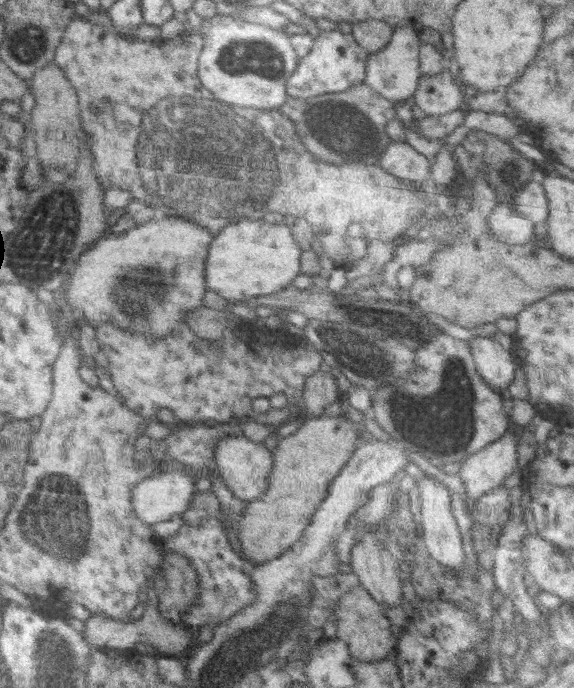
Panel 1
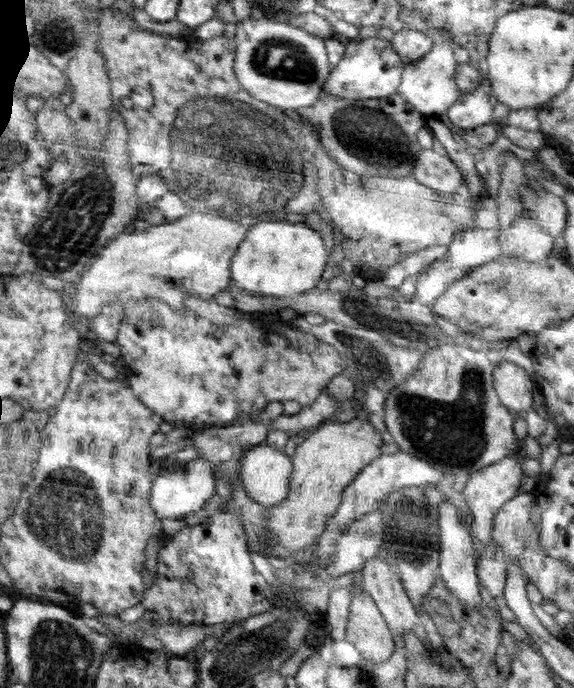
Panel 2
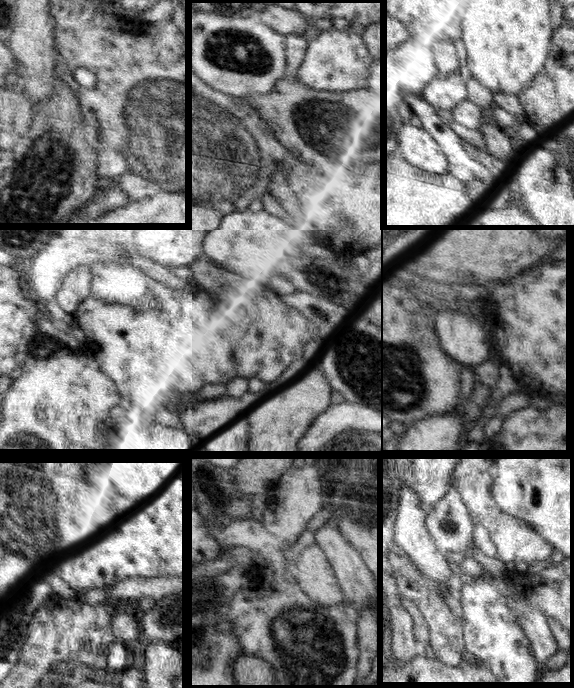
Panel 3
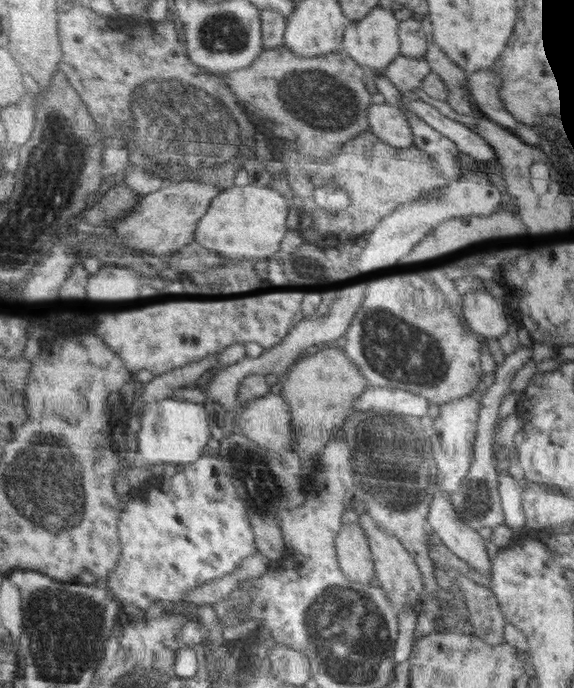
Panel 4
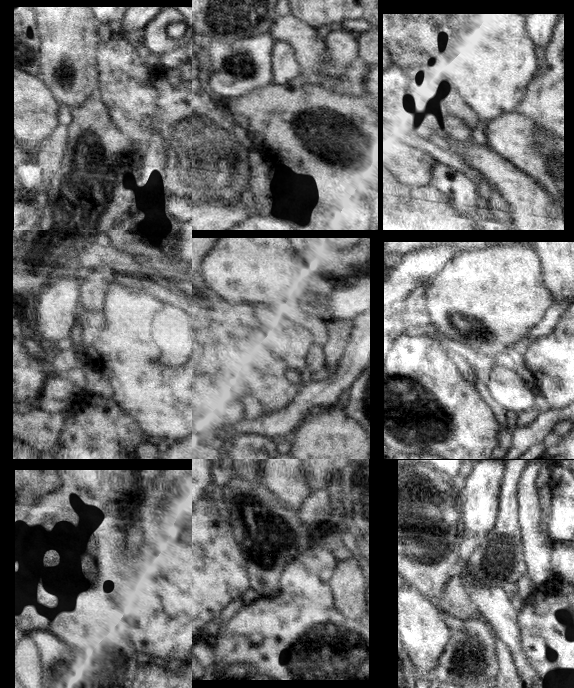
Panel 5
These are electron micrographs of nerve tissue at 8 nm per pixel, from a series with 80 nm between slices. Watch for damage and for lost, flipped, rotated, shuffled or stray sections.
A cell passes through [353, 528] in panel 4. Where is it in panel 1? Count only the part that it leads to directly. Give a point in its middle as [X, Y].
[360, 621]

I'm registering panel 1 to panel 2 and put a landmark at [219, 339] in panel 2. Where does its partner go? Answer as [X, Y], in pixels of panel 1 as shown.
[199, 339]

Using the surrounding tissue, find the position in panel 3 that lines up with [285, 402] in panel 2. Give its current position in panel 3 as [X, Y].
[254, 379]

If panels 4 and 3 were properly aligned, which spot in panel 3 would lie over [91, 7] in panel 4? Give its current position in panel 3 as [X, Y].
[97, 6]

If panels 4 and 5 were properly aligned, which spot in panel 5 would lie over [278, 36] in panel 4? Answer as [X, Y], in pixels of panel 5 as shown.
[293, 70]

